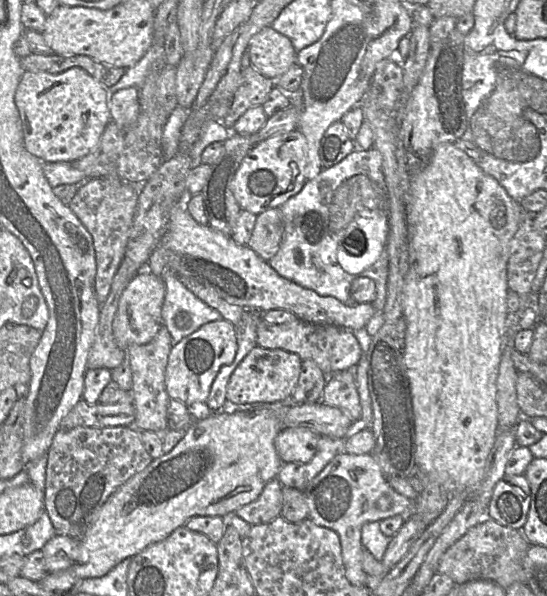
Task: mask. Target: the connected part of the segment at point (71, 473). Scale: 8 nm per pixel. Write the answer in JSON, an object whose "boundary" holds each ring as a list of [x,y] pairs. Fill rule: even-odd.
{"boundary":[[[134,426],[59,429],[47,452],[45,511],[56,534],[75,540],[83,538],[93,515],[128,479],[153,461]]]}

